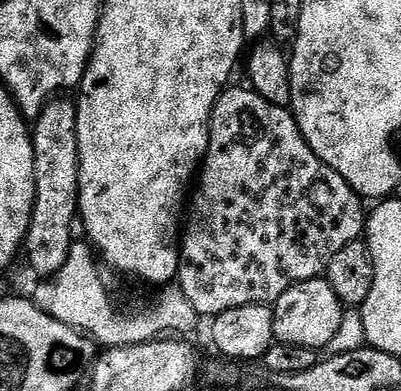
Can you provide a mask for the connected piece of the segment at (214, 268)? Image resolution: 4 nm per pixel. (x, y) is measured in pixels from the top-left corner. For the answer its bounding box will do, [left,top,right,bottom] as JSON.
[178,85,366,317]

